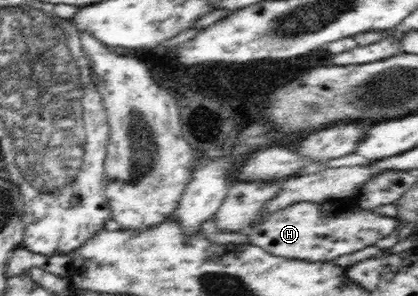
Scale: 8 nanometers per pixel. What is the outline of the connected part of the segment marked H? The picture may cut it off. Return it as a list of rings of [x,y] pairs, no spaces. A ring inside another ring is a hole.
[[[344,198],[322,203],[292,203],[280,211],[274,211],[261,224],[248,229],[246,234],[249,245],[260,247],[270,255],[314,263],[330,262],[332,259],[374,246],[380,239],[394,233],[398,227],[399,221],[396,218],[381,217],[370,209],[362,209],[355,200]]]

